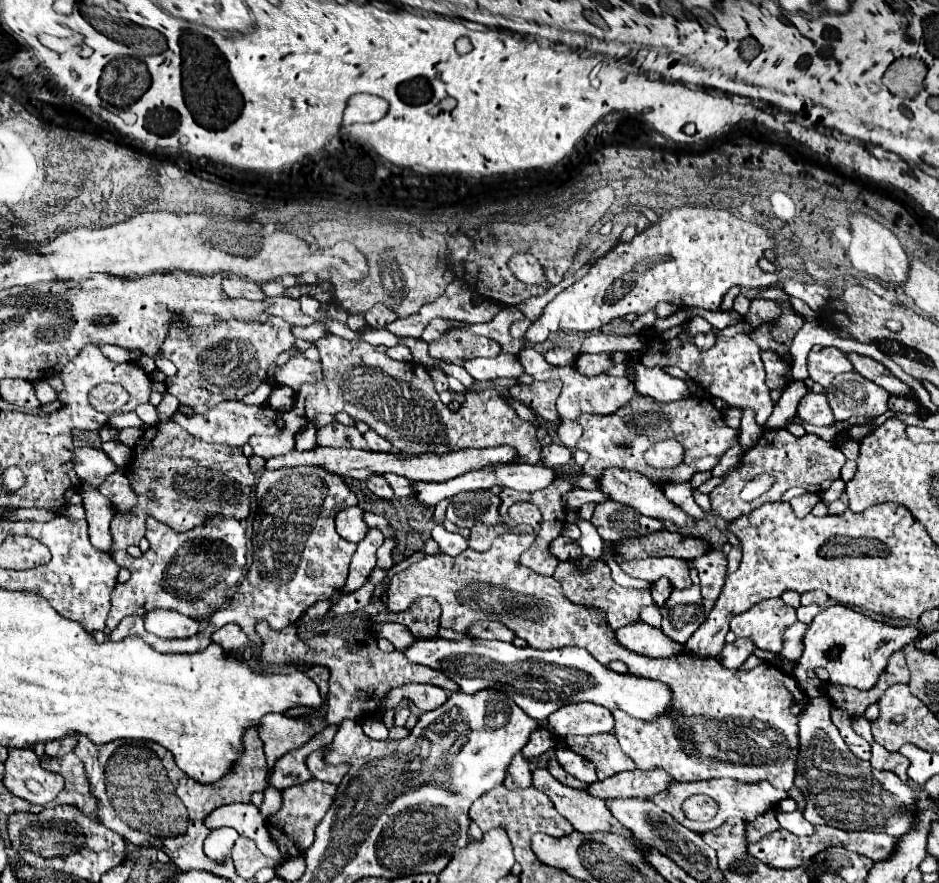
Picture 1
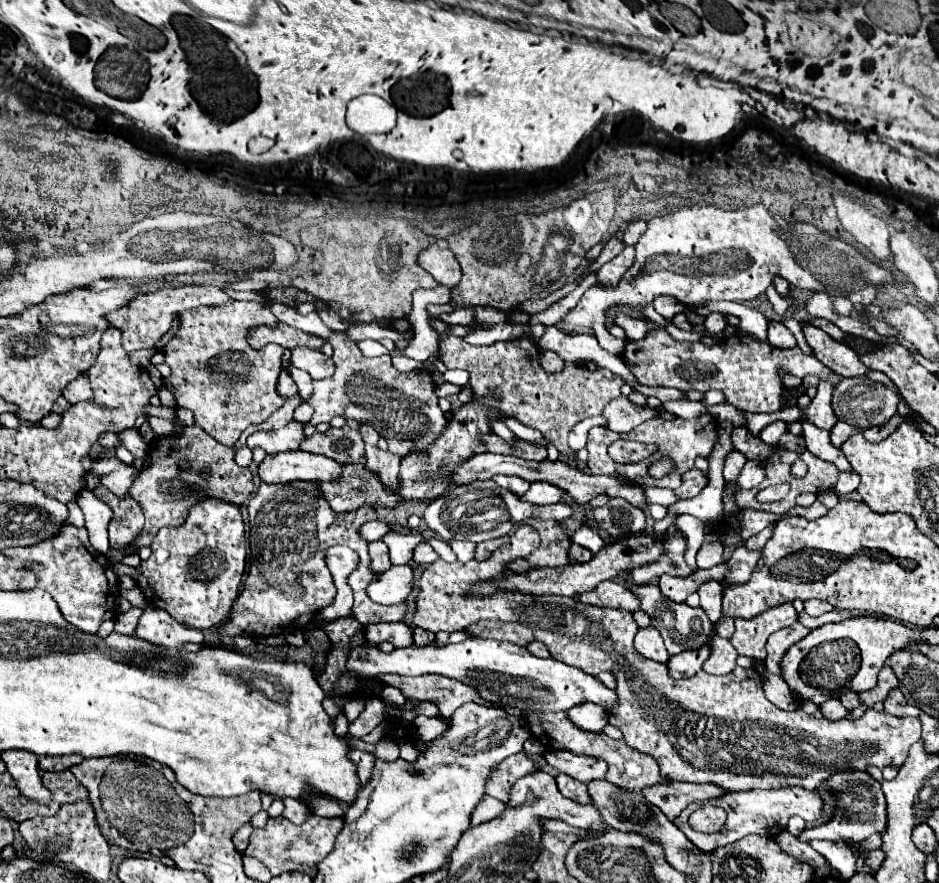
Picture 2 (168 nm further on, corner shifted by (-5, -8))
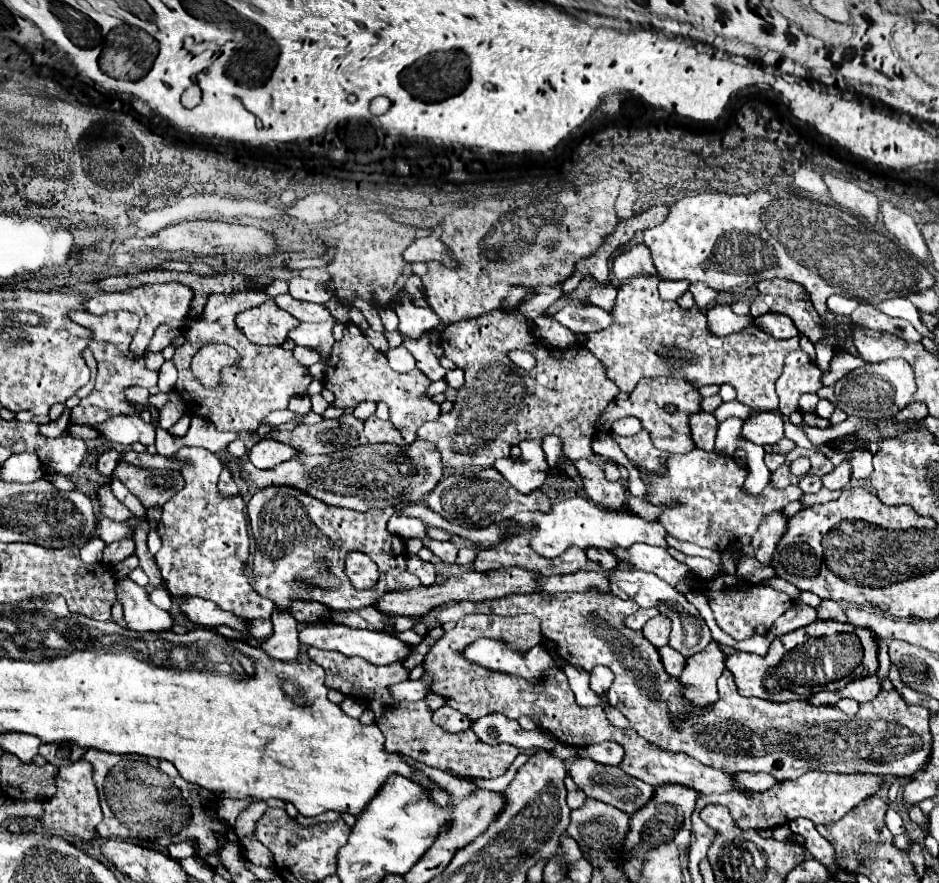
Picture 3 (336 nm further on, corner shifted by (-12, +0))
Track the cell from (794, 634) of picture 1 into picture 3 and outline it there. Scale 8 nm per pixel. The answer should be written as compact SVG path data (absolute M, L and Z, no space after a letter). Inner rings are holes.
M798 600L796 604L792 604L792 608L788 612L784 612L784 616L780 616L780 620L776 620L776 624L772 626L770 632L778 638L778 636L794 632L794 630L798 630L802 626L808 626L808 624L812 624L816 620L818 620L816 610Z

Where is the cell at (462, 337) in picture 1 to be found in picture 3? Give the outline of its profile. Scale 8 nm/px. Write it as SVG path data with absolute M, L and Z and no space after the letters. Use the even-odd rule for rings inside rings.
M516 308L448 324L440 332L440 346L466 374L454 408L418 430L420 440L438 448L444 468L492 466L500 458L510 458L514 444L526 438L544 438L546 434L556 434L562 440L564 454L574 462L594 456L590 442L596 430L592 424L596 424L596 416L616 398L620 388L608 380L604 364L588 348L572 346L556 352L540 348L530 320ZM510 350L532 352L536 366L532 370L516 366L508 358Z

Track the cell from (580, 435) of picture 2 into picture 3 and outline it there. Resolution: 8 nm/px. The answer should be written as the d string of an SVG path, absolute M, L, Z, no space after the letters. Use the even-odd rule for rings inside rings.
M642 378L634 392L630 392L628 400L612 400L606 410L600 414L598 422L596 422L596 430L598 432L608 432L612 422L624 418L624 416L636 416L642 426L650 432L652 444L658 450L666 450L670 454L684 454L690 452L694 448L692 436L690 436L690 426L688 426L688 416L700 410L700 400L702 396L698 394L698 390L688 384L686 380L680 378ZM668 404L676 404L676 414L668 414L666 406Z

